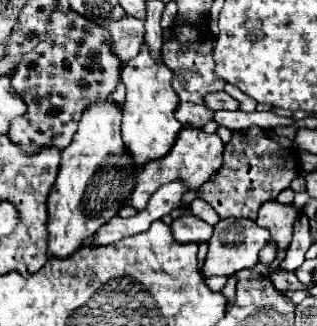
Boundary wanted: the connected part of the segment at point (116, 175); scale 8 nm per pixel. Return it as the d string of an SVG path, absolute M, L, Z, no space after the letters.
M111 100L101 104L89 104L81 114L79 128L69 144L61 150L61 166L53 190L47 200L49 208L49 256L71 256L89 236L109 222L127 204L135 188L139 168L133 164L133 156L125 150L121 138L123 108Z

